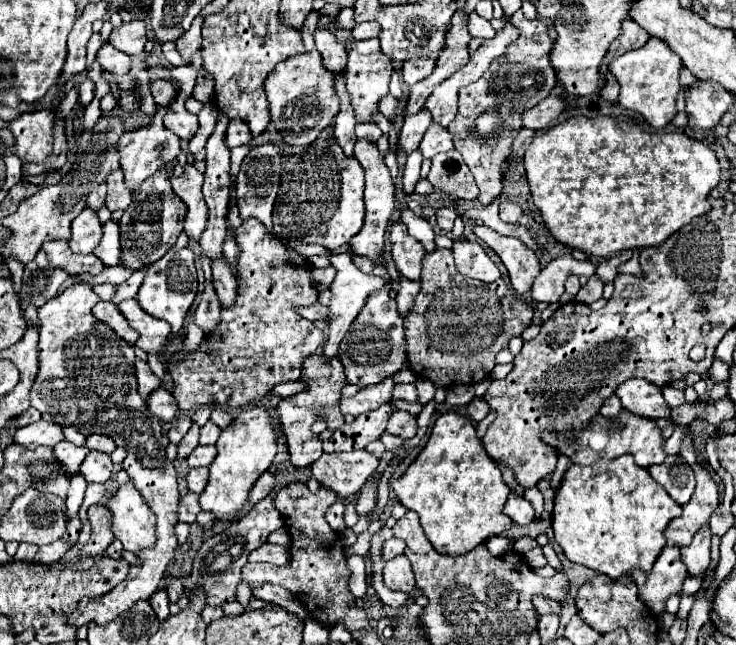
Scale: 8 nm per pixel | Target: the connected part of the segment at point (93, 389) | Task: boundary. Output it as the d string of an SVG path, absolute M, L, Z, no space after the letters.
M77 283L67 287L63 293L59 293L57 297L49 299L41 309L39 309L39 373L37 379L31 387L31 405L41 411L41 413L51 413L53 421L59 425L71 425L77 431L81 431L83 435L91 435L91 433L107 433L111 439L115 439L117 447L125 447L131 453L127 453L127 459L123 461L123 469L129 473L129 477L133 479L133 485L139 489L139 493L145 497L145 501L149 503L149 507L153 509L153 513L157 515L157 543L153 549L143 549L143 553L139 553L139 563L131 567L127 579L123 583L119 583L115 589L111 589L111 593L103 595L103 597L83 597L77 605L77 609L69 615L69 623L75 627L87 625L91 621L105 625L111 619L115 619L117 615L121 615L123 611L131 609L135 605L135 601L139 599L149 599L161 579L163 573L167 569L167 565L171 563L175 549L177 549L177 537L173 531L173 525L177 523L177 503L179 503L179 489L177 489L177 473L173 469L173 465L167 461L165 457L165 449L161 445L161 425L155 421L155 417L151 417L149 409L143 405L143 399L137 393L137 377L135 377L135 347L129 345L127 341L123 341L109 325L97 321L91 313L93 305L99 301L99 295L91 289L91 285L87 283Z

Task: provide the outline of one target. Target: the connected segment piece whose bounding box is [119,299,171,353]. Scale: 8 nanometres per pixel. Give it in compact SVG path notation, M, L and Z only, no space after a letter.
M133 299L121 301L119 309L127 317L129 325L139 333L135 347L143 349L145 353L163 353L165 345L171 339L171 325L167 321L159 321L149 313L145 313Z

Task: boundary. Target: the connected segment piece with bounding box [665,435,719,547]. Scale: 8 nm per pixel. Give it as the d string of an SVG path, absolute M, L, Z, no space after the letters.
M691 435L685 437L679 455L687 463L691 463L691 467L695 469L697 487L695 487L695 493L691 495L691 501L683 505L681 517L675 517L667 525L665 539L667 539L667 543L675 543L679 547L685 547L685 545L691 545L693 535L705 523L709 523L711 513L719 505L719 489L717 489L717 483L715 483L713 475L701 467L701 459L697 457L697 451L695 451L695 447L691 443Z

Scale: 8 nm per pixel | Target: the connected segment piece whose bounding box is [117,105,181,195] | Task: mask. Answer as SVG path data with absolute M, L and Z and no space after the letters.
M159 105L149 125L141 127L141 129L125 131L125 133L121 135L121 139L119 139L117 149L121 151L121 169L123 169L123 173L125 173L125 185L133 191L133 195L139 191L141 183L143 183L147 177L151 177L151 175L155 175L157 171L161 171L163 167L167 167L167 165L169 165L171 161L175 161L177 155L181 153L181 147L179 147L179 145L181 145L181 139L179 139L173 131L169 131L169 129L165 127L165 123L163 123L163 119L165 119L165 115L169 113L169 109L171 109L169 105L165 105L165 107Z

